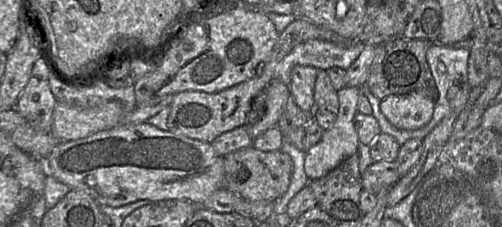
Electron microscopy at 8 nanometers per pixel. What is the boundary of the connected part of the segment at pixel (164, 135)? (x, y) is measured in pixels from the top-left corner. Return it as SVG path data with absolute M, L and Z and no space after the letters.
M147 122L125 124L98 131L85 138L59 142L47 159L41 161L47 176L52 175L71 189L87 193L99 205L111 207L120 207L138 200L186 200L196 207L202 207L213 192L222 188L224 178L224 158L215 153L210 143L161 130Z

